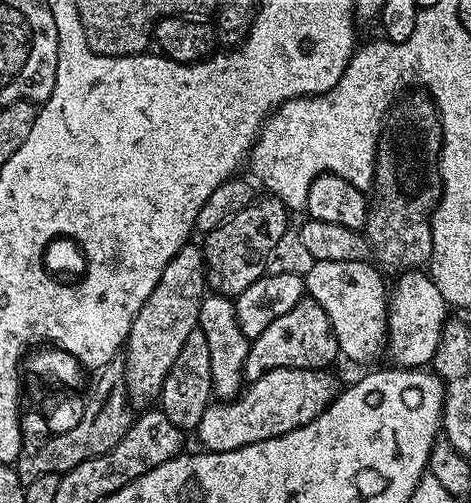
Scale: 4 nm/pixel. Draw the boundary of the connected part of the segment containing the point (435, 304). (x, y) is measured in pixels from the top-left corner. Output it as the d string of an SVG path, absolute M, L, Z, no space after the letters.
M409 270L396 282L397 287L392 287L388 299L388 357L393 357L392 365L397 368L428 367L439 348L439 336L447 321L447 303L432 278L421 270Z

